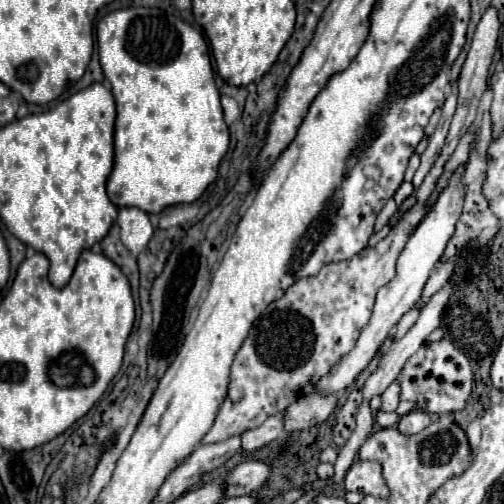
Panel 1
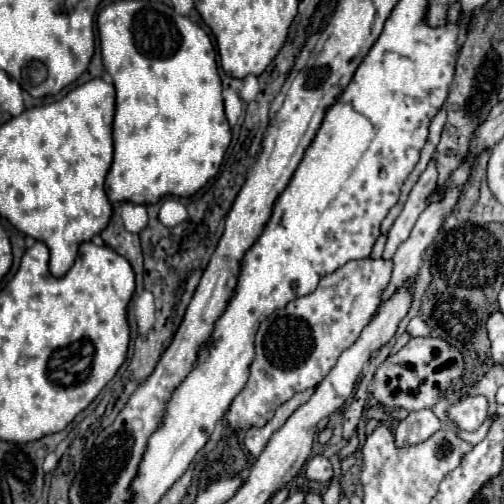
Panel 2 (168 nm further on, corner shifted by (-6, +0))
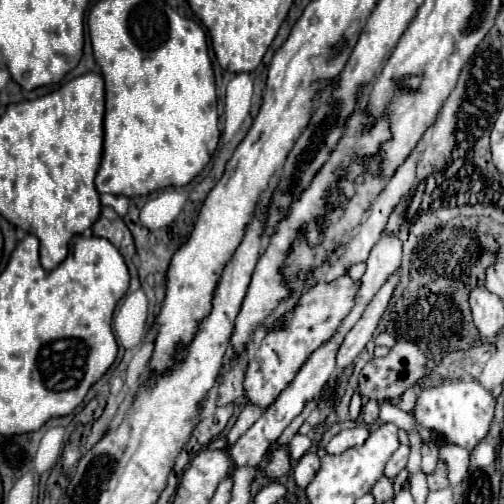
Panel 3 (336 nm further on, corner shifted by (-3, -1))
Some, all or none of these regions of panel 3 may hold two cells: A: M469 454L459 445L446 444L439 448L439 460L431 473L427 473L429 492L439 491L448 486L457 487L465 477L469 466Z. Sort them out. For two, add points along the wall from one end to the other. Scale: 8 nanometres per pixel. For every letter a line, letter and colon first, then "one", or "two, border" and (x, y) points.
A: two, border (439, 459), (447, 467), (447, 478), (450, 485)

